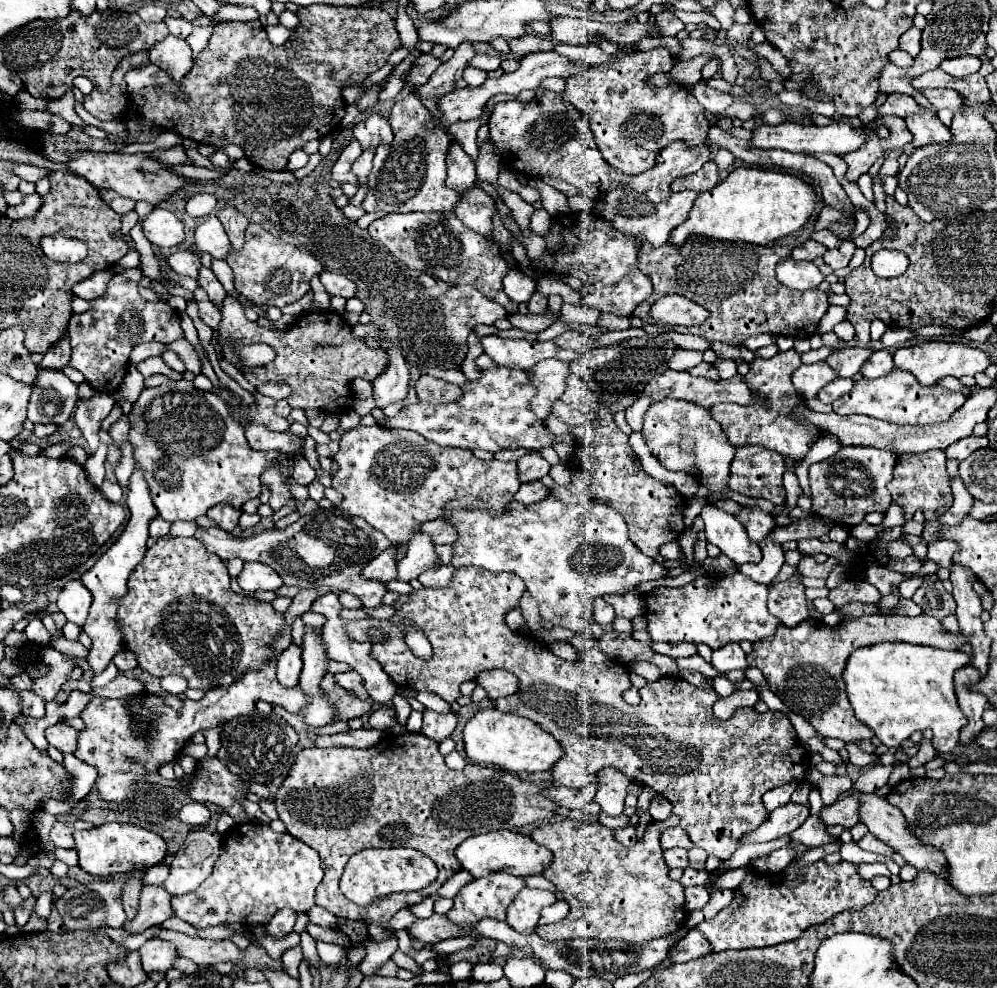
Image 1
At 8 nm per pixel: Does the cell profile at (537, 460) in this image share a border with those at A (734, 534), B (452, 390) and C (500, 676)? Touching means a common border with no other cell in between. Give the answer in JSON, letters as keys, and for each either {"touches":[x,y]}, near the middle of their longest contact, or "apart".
{"A":"apart","B":"apart","C":"apart"}

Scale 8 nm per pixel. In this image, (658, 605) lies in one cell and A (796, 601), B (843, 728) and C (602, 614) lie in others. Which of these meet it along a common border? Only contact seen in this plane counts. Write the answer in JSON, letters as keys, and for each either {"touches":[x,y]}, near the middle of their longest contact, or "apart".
{"A":{"touches":[768,608]},"B":{"touches":[767,636]},"C":"apart"}

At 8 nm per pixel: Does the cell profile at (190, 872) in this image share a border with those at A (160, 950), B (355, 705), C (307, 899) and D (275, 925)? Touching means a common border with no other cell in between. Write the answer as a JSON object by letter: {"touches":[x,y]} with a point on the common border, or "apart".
{"A":"apart","B":"apart","C":{"touches":[207,877]},"D":"apart"}

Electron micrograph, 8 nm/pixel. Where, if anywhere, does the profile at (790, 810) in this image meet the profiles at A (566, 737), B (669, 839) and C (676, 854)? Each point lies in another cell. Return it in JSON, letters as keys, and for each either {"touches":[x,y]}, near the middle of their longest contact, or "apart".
{"A":{"touches":[750,830]},"B":"apart","C":"apart"}

